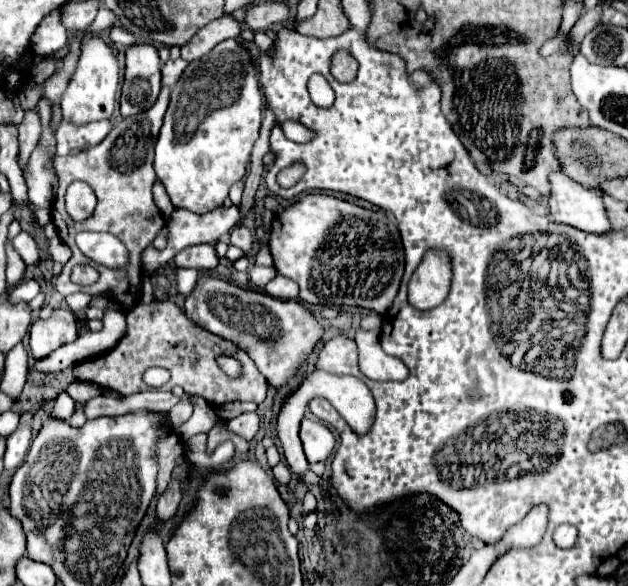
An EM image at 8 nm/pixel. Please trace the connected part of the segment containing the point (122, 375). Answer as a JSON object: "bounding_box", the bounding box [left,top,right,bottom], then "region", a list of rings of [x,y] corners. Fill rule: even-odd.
{"bounding_box":[74,300,268,408],"region":[[[154,300],[150,304],[140,304],[140,306],[136,306],[136,310],[132,310],[132,314],[126,314],[126,324],[128,324],[128,328],[126,328],[126,334],[120,340],[120,344],[116,344],[110,352],[100,354],[98,358],[84,360],[74,366],[76,380],[92,382],[100,388],[116,390],[116,392],[122,392],[124,396],[130,396],[136,392],[146,392],[148,386],[142,380],[144,372],[152,366],[160,366],[172,374],[166,388],[178,384],[184,388],[184,392],[206,398],[208,404],[214,408],[218,408],[226,402],[234,402],[234,400],[256,402],[256,404],[264,402],[268,382],[258,372],[258,368],[250,360],[250,356],[244,350],[240,350],[238,346],[234,346],[232,342],[218,338],[212,332],[194,324],[176,302]],[[220,354],[234,356],[236,360],[242,362],[244,374],[238,380],[228,378],[218,368],[216,356],[220,356]]]}

